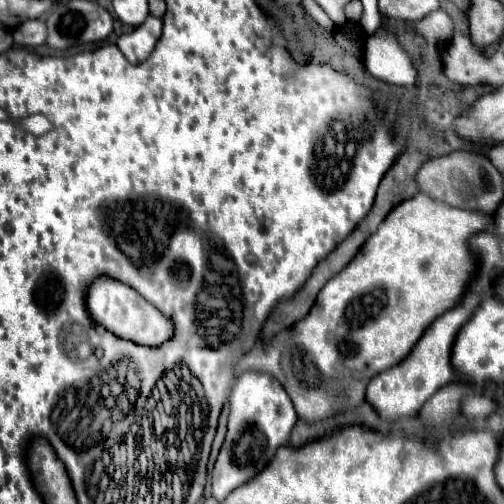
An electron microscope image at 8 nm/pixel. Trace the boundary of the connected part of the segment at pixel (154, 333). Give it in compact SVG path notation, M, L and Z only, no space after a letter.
M98 275L90 283L86 305L92 319L116 337L134 341L138 345L160 345L172 337L172 323L156 307L152 307L152 303L148 303L138 291L126 287L122 281L110 279L108 275Z

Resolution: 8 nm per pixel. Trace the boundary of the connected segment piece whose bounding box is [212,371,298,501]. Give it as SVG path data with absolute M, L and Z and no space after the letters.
M248 371L238 377L232 385L230 393L230 417L228 417L228 433L218 455L218 461L212 471L212 495L218 501L224 501L230 491L250 481L262 467L266 467L276 449L288 445L290 431L296 425L298 415L284 387L266 373Z

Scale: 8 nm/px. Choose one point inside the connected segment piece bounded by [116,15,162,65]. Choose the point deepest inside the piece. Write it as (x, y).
(138, 44)

